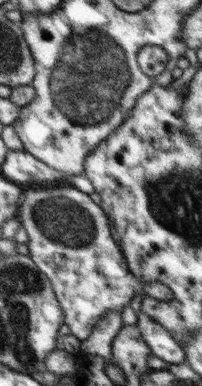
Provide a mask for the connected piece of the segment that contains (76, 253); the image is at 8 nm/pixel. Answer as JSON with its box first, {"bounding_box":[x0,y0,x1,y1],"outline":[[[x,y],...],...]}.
{"bounding_box":[17,187,172,340],"outline":[[[24,187],[17,218],[28,234],[28,256],[50,279],[65,314],[64,322],[78,340],[88,338],[109,310],[121,312],[135,294],[164,301],[172,297],[171,290],[161,282],[146,285],[134,276],[112,237],[109,216],[101,205],[90,199],[89,194],[76,187]]]}

